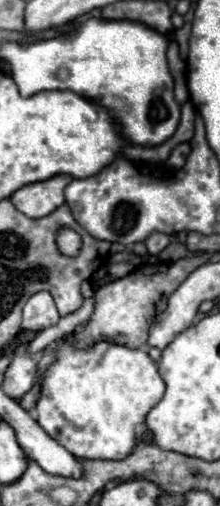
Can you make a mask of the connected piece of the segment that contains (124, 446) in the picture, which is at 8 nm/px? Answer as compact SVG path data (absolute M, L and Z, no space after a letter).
M108 341L96 343L90 351L74 351L70 345L60 343L56 363L46 371L40 381L42 393L36 403L36 421L40 427L54 437L62 447L80 459L126 459L138 445L136 427L146 423L146 415L158 399L164 395L164 383L158 375L156 363L146 351L128 349Z

